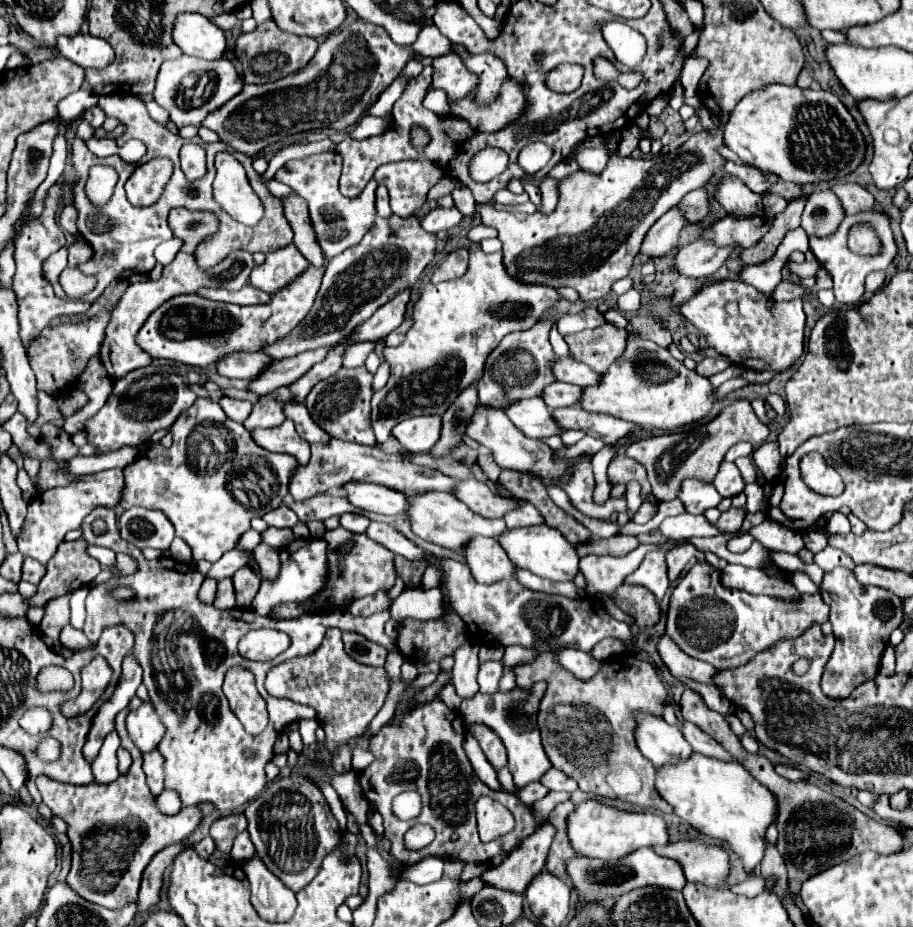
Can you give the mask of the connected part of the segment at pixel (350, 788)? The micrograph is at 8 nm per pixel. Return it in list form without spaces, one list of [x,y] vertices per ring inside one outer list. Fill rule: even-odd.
[[[355,772],[347,774],[333,774],[333,788],[341,796],[343,804],[347,810],[355,816],[357,822],[367,822],[367,812],[369,812],[369,802],[365,800],[365,794],[357,782]]]

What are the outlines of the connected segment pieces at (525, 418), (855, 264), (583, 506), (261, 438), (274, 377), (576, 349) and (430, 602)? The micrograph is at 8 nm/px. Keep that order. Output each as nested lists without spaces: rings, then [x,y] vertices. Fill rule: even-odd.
[[[541,398],[517,400],[505,408],[509,420],[529,438],[543,438],[551,434],[561,434],[559,426],[553,422],[549,408]]]
[[[869,210],[869,212],[859,212],[853,216],[845,216],[845,220],[841,222],[841,228],[837,228],[837,232],[833,232],[833,236],[811,236],[811,252],[815,254],[815,258],[819,260],[819,264],[833,276],[833,292],[835,292],[835,300],[839,302],[837,306],[841,308],[853,308],[863,300],[863,292],[865,292],[865,276],[873,270],[885,270],[889,268],[889,264],[893,262],[893,258],[897,256],[897,244],[891,232],[891,218],[885,210]],[[855,222],[871,222],[877,228],[877,234],[883,242],[883,252],[877,256],[857,256],[853,252],[849,252],[847,248],[847,230],[855,224]]]
[[[577,458],[573,478],[569,480],[569,484],[565,484],[561,488],[567,492],[567,496],[571,498],[573,506],[577,510],[581,510],[583,514],[587,514],[587,516],[607,520],[613,512],[625,512],[627,510],[625,500],[609,498],[605,506],[593,504],[593,488],[595,488],[593,470],[591,470],[591,462],[585,460],[585,458]]]
[[[287,418],[277,428],[269,428],[269,430],[255,428],[255,430],[249,430],[249,432],[251,432],[253,440],[261,448],[271,450],[271,452],[287,452],[287,454],[295,456],[299,464],[307,464],[307,460],[309,460],[309,444],[295,432],[293,420]]]
[[[335,346],[317,348],[317,350],[301,352],[291,358],[273,360],[273,362],[269,362],[269,368],[265,368],[265,372],[261,372],[261,376],[251,380],[247,390],[257,396],[263,396],[263,394],[269,394],[273,388],[287,386],[293,380],[299,380],[305,372],[309,372],[309,368],[313,368],[313,364],[325,360],[325,354],[329,354],[329,350],[333,350],[333,348]]]
[[[611,322],[593,330],[583,330],[565,338],[571,350],[571,358],[587,364],[593,372],[603,374],[625,350],[627,330],[617,328]]]
[[[407,588],[389,608],[393,620],[435,620],[443,614],[439,588]]]

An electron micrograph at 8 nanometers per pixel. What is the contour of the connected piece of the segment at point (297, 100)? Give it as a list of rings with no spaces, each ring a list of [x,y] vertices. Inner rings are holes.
[[[357,18],[337,34],[329,34],[305,68],[277,82],[261,86],[245,84],[237,96],[217,108],[217,112],[211,112],[199,126],[217,132],[225,144],[249,156],[297,132],[323,126],[345,130],[359,122],[365,108],[377,102],[379,94],[401,74],[409,60],[415,56],[437,58],[449,52],[449,38],[443,36],[433,24],[419,32],[415,44],[399,46],[391,40],[385,28]]]

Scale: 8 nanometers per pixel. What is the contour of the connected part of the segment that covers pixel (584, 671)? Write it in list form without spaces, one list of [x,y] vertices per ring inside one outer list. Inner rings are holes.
[[[561,648],[555,650],[555,660],[561,664],[561,668],[569,670],[573,676],[579,676],[579,680],[589,680],[601,666],[599,660],[595,660],[591,654],[573,650],[573,648]]]

